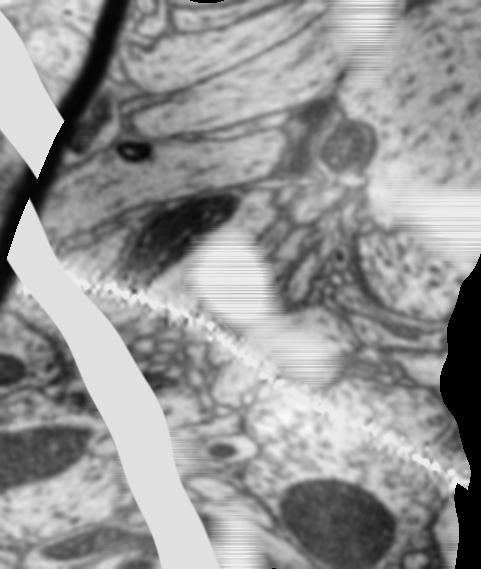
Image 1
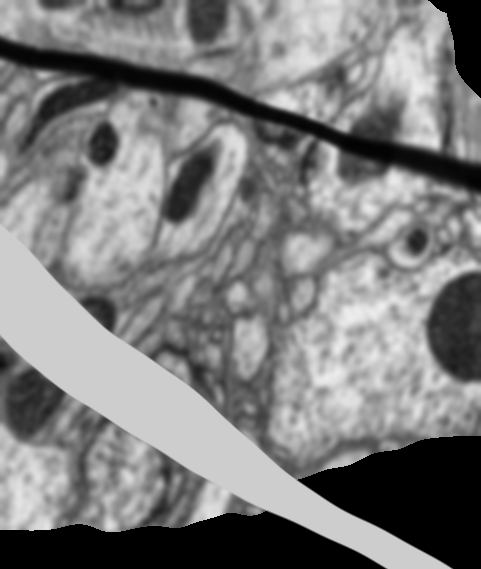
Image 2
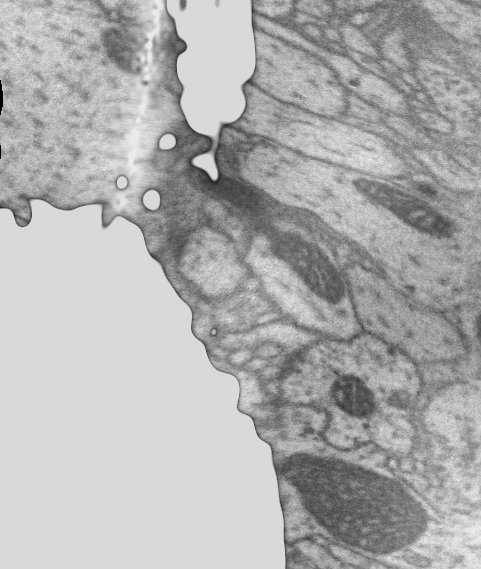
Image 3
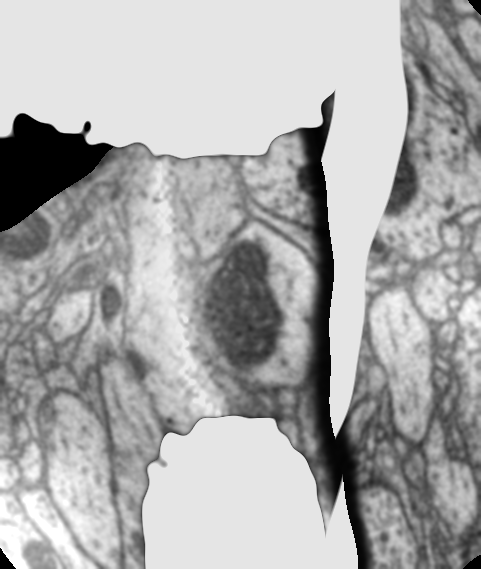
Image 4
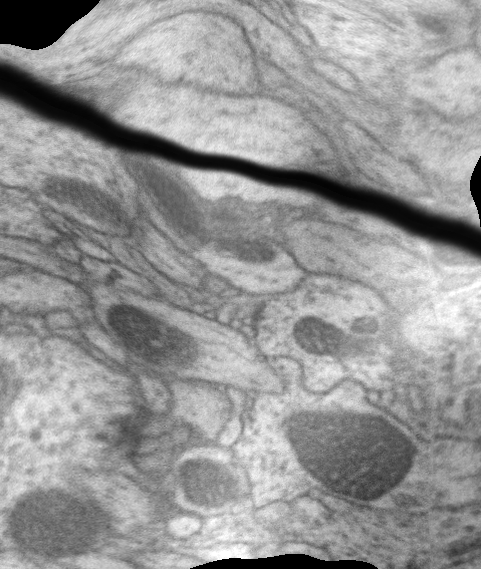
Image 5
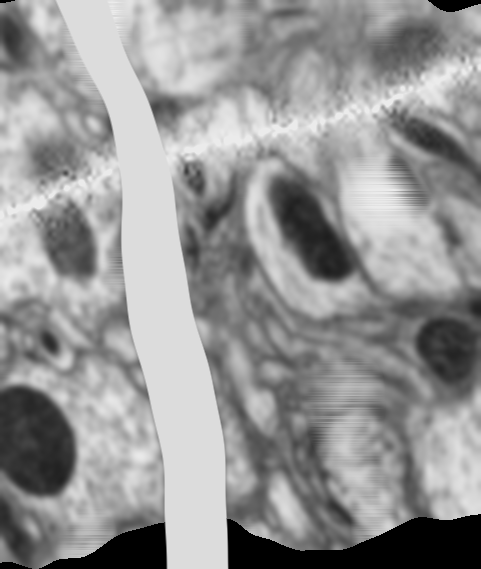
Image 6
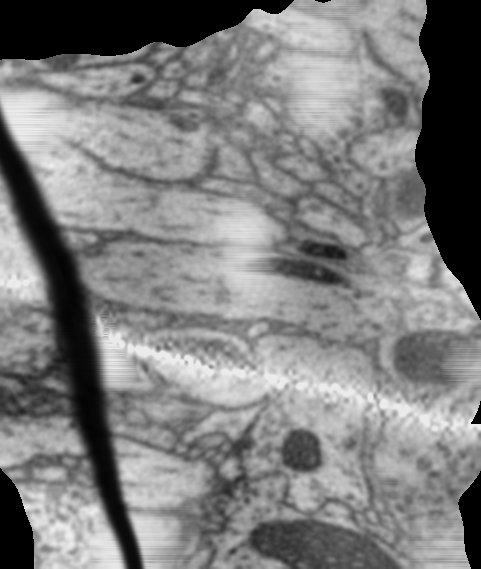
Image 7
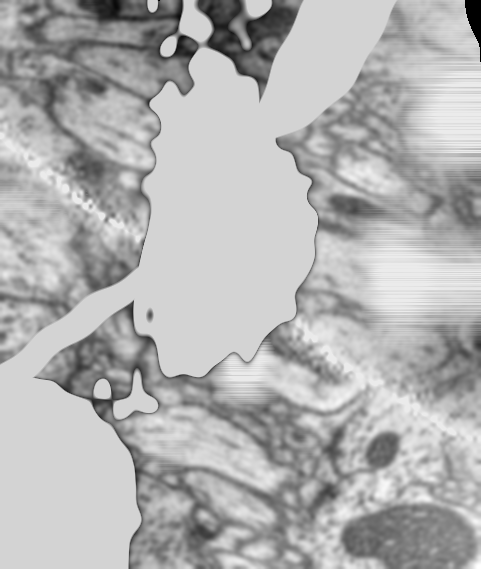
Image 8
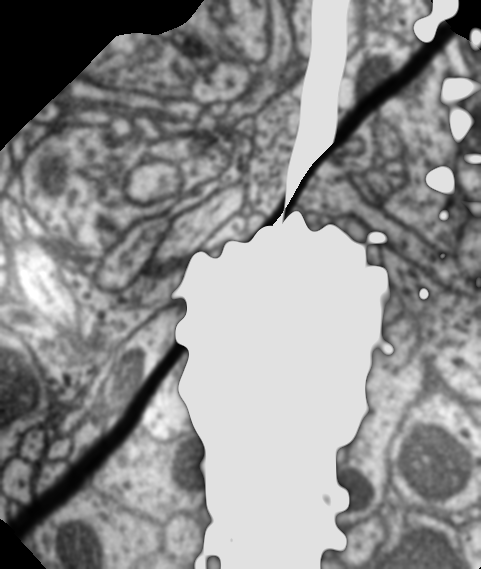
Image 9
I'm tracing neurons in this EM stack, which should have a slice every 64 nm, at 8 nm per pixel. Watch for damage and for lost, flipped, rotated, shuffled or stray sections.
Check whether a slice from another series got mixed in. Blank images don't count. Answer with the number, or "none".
9

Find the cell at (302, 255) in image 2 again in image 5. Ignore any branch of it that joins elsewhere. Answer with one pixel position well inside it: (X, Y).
(207, 411)

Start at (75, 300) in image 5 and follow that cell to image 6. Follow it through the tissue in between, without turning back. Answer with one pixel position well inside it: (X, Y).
(292, 518)

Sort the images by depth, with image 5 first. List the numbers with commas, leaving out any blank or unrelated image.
5, 3, 7, 8, 4, 1, 6, 2

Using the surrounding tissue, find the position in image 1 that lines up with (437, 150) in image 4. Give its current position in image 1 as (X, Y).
(43, 507)

